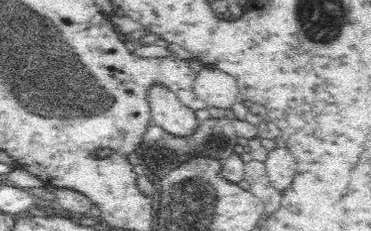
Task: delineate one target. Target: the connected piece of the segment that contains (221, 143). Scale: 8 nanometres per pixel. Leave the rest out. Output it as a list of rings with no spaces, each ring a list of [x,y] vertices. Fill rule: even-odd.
[[[211,117],[207,120],[201,120],[197,130],[191,136],[179,138],[179,136],[167,134],[161,126],[150,124],[141,137],[142,148],[146,148],[143,152],[143,161],[135,166],[133,171],[137,177],[140,177],[145,175],[145,171],[149,168],[153,174],[161,178],[173,166],[179,166],[181,162],[191,162],[189,158],[195,158],[195,156],[203,156],[203,160],[215,158],[215,160],[221,162],[229,159],[235,153],[234,147],[239,144],[238,139],[240,137],[248,140],[259,137],[258,127],[250,124],[247,120],[239,120],[236,117]]]

